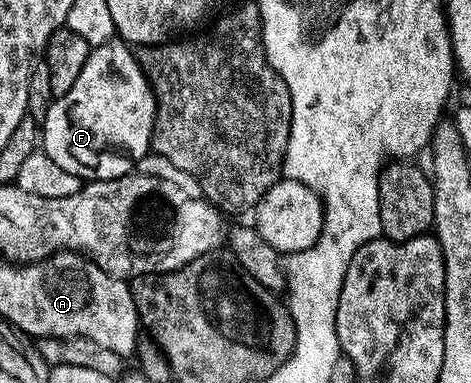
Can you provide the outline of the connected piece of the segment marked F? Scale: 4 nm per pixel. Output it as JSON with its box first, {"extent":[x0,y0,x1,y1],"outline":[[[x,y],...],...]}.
{"extent":[42,40,156,182],"outline":[[[109,40],[89,49],[86,64],[82,72],[78,72],[78,80],[74,80],[74,88],[53,101],[42,120],[42,150],[59,167],[81,180],[108,182],[111,178],[133,173],[140,157],[149,153],[155,119],[156,98],[138,64],[133,47],[120,40]]]}

